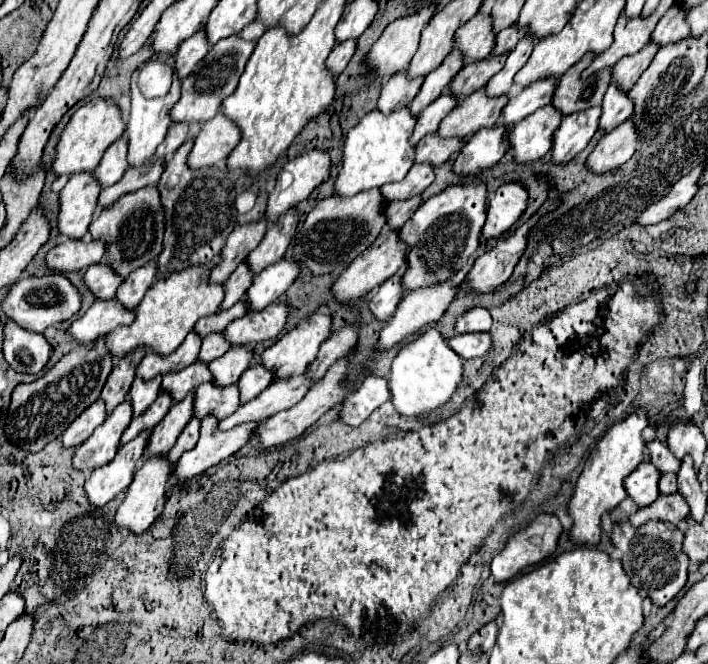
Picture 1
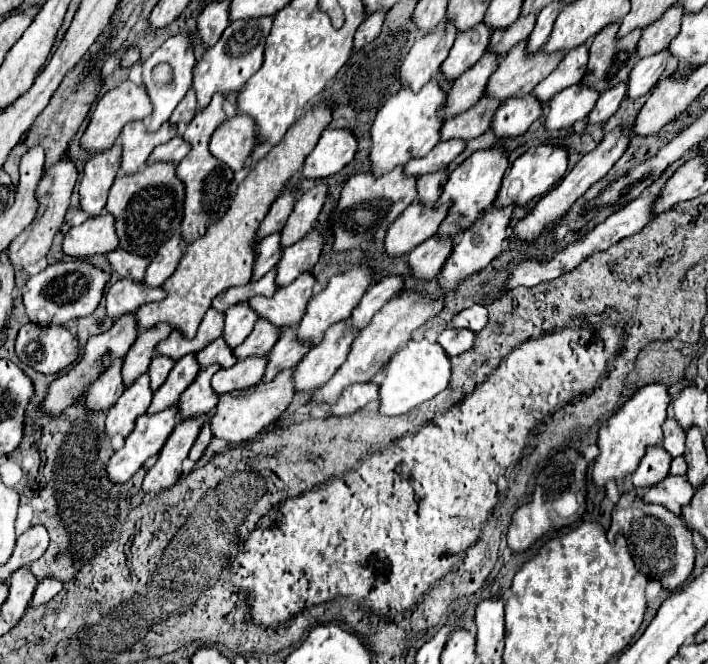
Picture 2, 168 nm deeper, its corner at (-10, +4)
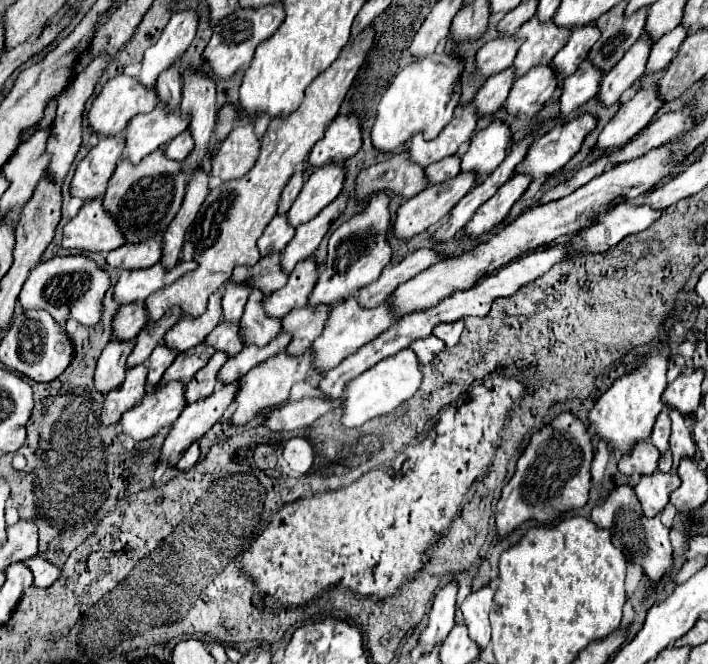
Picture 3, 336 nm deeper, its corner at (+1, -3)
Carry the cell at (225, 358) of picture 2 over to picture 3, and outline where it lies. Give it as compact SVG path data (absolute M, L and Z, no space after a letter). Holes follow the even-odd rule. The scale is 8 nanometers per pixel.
M222 320L210 334L208 338L204 340L208 346L214 346L216 350L222 350L226 352L228 356L234 356L242 350L242 340L240 340L240 324L238 322L228 322L228 320Z

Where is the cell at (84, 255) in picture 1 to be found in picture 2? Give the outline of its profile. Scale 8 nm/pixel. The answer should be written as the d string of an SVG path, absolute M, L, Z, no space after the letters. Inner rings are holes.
M111 215L87 219L83 225L71 227L63 237L63 253L75 259L107 255L117 249L117 245L119 239L115 235L115 219L111 219Z

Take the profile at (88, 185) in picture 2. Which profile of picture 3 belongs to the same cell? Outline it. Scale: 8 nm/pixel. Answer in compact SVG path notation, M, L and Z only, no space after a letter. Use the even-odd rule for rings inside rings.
M124 134L102 136L100 142L88 152L88 156L78 164L70 184L72 196L90 200L104 194L106 184L122 156L122 150L124 150Z

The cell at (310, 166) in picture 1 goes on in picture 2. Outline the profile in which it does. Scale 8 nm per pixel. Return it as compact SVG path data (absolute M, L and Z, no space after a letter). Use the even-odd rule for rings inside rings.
M325 129L315 149L305 157L303 179L323 179L339 173L357 153L357 139L343 129Z

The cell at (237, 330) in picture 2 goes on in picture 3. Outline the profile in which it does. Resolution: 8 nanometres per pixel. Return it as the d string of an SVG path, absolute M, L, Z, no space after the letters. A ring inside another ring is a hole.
M228 280L224 284L224 298L222 298L222 308L224 308L224 318L230 322L238 322L242 318L246 300L250 296L250 290L240 290L240 288L248 288L248 282L232 282Z

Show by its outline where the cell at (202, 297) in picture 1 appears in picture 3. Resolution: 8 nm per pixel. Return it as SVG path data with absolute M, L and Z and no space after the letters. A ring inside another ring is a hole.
M370 24L364 32L360 32L360 36L354 36L350 40L350 44L336 58L336 62L306 88L304 102L300 104L300 108L296 108L296 112L292 112L290 116L276 116L270 120L268 130L262 138L260 156L248 174L236 180L228 180L210 192L200 212L196 214L192 228L188 228L188 236L182 248L182 258L196 260L198 268L194 272L184 274L168 288L148 296L146 308L150 322L160 320L164 312L172 306L180 306L184 314L200 316L206 310L208 296L222 288L222 284L232 276L232 270L236 266L252 266L260 260L256 240L268 226L268 220L276 216L280 194L288 184L290 176L294 174L294 168L306 160L312 146L324 136L328 124L336 118L338 108L346 98L356 74L360 72L360 66L364 64L366 52L372 46L374 32L374 26Z

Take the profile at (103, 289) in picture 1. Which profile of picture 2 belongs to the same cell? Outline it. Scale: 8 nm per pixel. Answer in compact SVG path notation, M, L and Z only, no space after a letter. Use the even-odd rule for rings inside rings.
M115 249L107 255L113 271L123 279L123 277L131 277L133 281L141 281L145 275L145 269L149 265L149 257L137 257L131 253L125 253L121 249Z

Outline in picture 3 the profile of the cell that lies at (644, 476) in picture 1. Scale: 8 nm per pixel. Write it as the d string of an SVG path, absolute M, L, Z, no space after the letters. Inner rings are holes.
M644 442L644 444L636 444L636 448L632 448L632 456L622 456L618 462L618 470L626 476L630 474L652 474L658 468L658 458L660 452L656 452L652 442Z

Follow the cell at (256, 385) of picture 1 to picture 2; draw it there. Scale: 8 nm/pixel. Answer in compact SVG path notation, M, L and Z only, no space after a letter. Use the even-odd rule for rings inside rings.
M297 327L285 329L285 335L275 343L271 353L267 355L267 367L265 367L265 375L261 381L271 381L271 377L281 373L283 369L295 367L307 351L309 347L299 343L297 339Z

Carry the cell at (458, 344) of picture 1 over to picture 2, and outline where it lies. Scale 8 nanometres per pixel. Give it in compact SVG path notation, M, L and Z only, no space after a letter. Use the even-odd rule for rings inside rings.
M447 327L437 337L437 343L443 345L443 349L447 351L449 357L455 357L455 355L461 355L461 353L473 349L475 339L477 339L477 333L471 333L469 329L453 329L453 327Z

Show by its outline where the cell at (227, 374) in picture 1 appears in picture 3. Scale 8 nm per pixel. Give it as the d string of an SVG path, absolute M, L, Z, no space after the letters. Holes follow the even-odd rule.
M252 288L248 304L240 318L240 326L242 326L240 336L244 344L266 346L282 330L282 320L268 318L268 314L264 312L264 292L258 288Z

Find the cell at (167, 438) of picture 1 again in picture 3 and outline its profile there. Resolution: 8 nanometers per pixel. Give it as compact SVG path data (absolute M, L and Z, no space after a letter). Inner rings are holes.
M216 352L208 360L208 364L200 372L196 372L196 376L186 386L186 402L196 402L214 392L214 388L218 384L218 372L226 360L228 360L226 352Z

